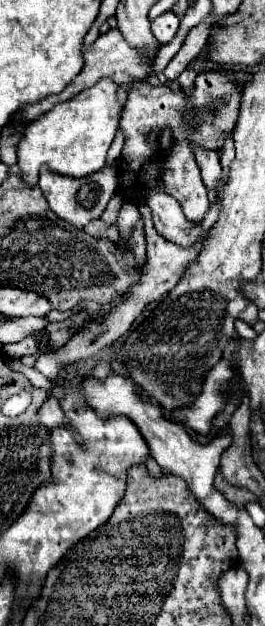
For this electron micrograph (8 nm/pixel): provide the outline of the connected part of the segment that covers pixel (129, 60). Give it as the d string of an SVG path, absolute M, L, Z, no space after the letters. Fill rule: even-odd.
M109 29L105 35L99 35L99 39L97 39L93 45L83 47L83 59L85 59L85 65L83 65L81 73L79 73L79 75L75 77L75 81L73 81L71 85L67 85L59 95L47 97L47 99L43 99L43 101L39 101L39 103L35 103L35 105L27 105L27 109L25 109L23 115L21 115L21 117L23 117L21 127L25 127L27 123L35 121L39 115L47 113L53 105L71 99L75 93L83 91L85 87L95 85L95 83L97 83L99 79L103 79L103 77L109 77L109 79L113 79L117 85L123 85L123 83L127 83L127 81L131 81L131 79L145 79L147 73L151 71L151 61L149 61L149 57L147 57L147 55L141 55L137 49L131 49L131 47L123 41L123 35L119 33L119 29Z

